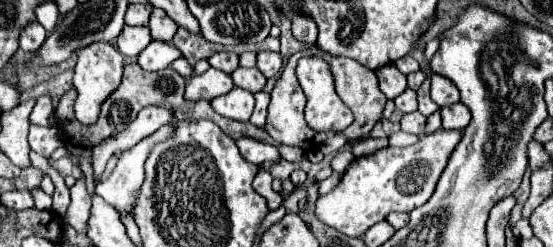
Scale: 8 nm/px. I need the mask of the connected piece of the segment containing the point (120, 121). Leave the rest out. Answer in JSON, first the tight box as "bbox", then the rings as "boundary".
{"bbox":[54,64,306,162],"boundary":[[[128,64],[124,66],[124,76],[122,76],[122,84],[102,102],[102,108],[100,108],[100,116],[94,124],[86,126],[86,124],[80,124],[78,120],[74,120],[74,100],[76,100],[76,92],[74,88],[70,88],[68,92],[62,94],[54,114],[58,116],[58,128],[62,132],[62,138],[72,144],[72,146],[80,146],[80,148],[94,148],[96,144],[100,144],[102,140],[122,132],[122,128],[126,128],[126,124],[130,124],[136,114],[144,108],[144,106],[150,106],[150,104],[156,104],[156,106],[164,106],[164,108],[170,108],[174,114],[176,114],[176,120],[210,120],[214,124],[218,124],[222,128],[224,134],[232,136],[234,140],[240,140],[240,138],[254,138],[254,140],[260,140],[260,142],[266,142],[266,144],[272,144],[278,148],[280,156],[288,162],[300,162],[306,158],[304,150],[302,148],[290,148],[290,146],[284,146],[284,144],[276,144],[274,138],[270,138],[270,134],[264,130],[264,128],[258,128],[250,122],[236,122],[236,120],[228,120],[228,118],[222,118],[218,116],[212,108],[210,108],[210,102],[204,100],[204,104],[186,104],[184,102],[184,84],[186,80],[174,72],[172,68],[164,68],[164,70],[158,70],[158,72],[146,72],[142,70],[138,64]]]}

